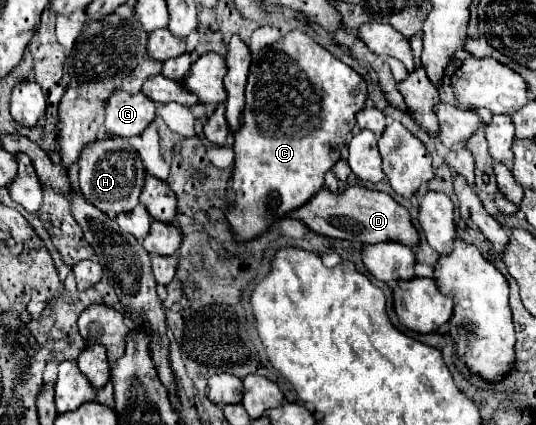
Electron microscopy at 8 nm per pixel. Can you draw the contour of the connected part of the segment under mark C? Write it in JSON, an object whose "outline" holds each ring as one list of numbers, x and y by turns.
{"outline":[[300,30,288,32,254,56,246,82,242,126,234,134,236,162,232,188,236,200,228,210,228,222,238,240,256,238,268,230,276,218,284,218,286,212,304,206,324,186,324,174,338,162,344,140,356,124,356,114,364,108,364,100,366,80]]}

